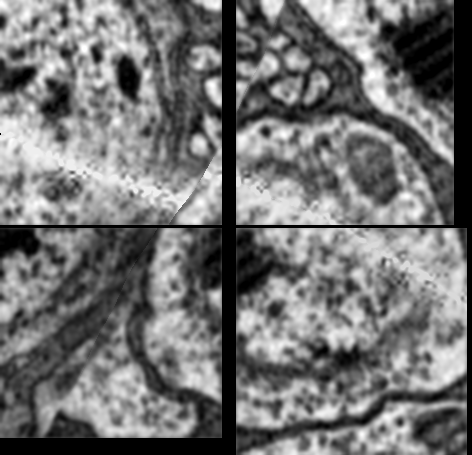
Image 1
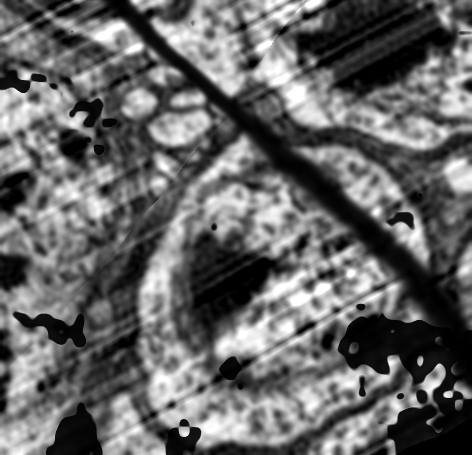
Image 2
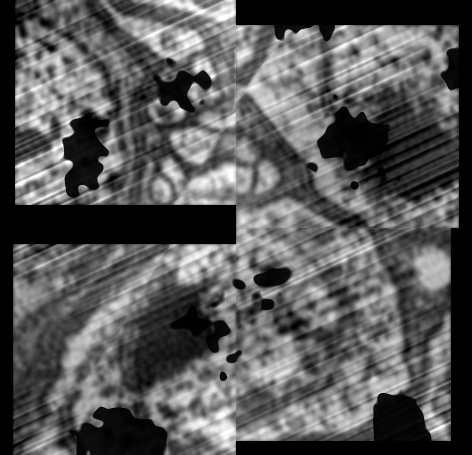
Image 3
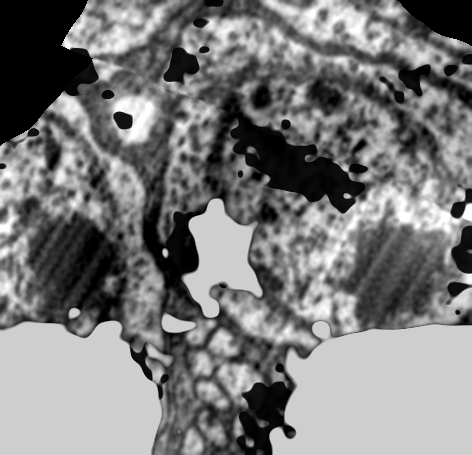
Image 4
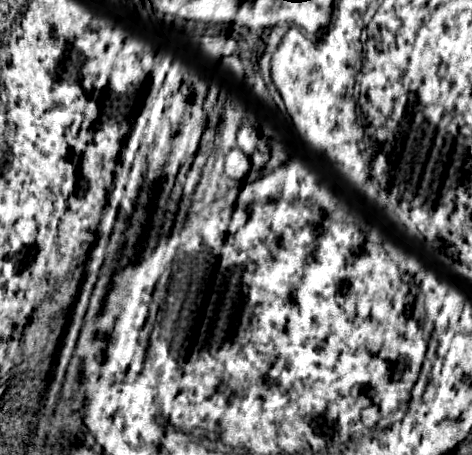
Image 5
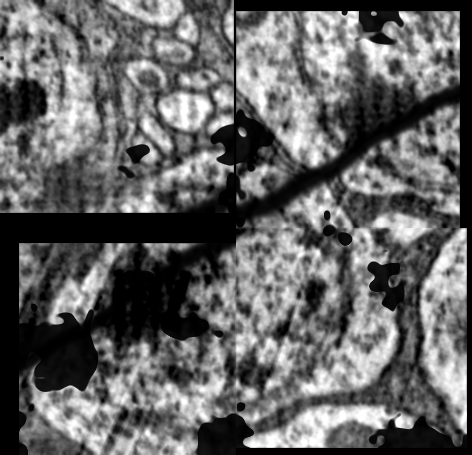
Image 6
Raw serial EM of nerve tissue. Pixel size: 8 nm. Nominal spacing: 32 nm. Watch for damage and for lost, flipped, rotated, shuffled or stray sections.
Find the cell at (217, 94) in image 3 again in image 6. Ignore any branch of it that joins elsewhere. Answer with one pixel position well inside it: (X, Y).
(172, 52)

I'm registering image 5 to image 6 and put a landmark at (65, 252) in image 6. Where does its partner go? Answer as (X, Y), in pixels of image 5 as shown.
(126, 233)

